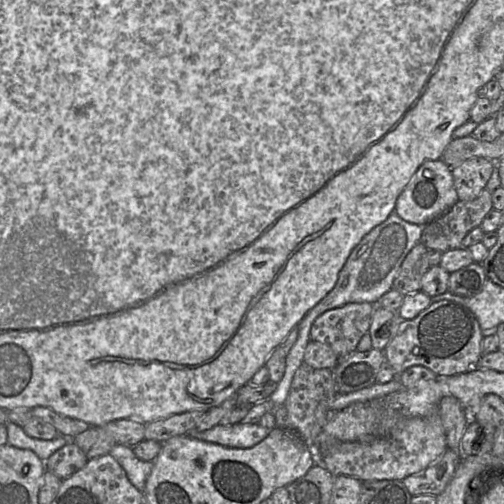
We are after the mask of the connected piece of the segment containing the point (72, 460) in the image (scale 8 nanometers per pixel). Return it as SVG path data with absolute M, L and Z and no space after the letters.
M68 441L45 461L45 468L64 480L82 469L87 462L85 453L73 441Z

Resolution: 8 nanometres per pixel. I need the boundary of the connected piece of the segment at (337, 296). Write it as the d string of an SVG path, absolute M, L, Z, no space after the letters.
M392 213L384 222L374 227L353 248L346 263L339 272L333 289L319 301L298 323L297 339L286 356L285 371L282 379L273 385L269 400L273 404L276 427L285 429L287 410L284 406L292 379L299 366L304 363L303 357L306 346L310 342L310 329L315 319L326 311L342 307L349 303L370 303L377 305L380 298L392 289L393 282L400 267L411 249L421 242L423 226L409 223Z

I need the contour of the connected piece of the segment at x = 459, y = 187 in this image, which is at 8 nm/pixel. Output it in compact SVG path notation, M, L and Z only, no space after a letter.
M472 157L452 168L455 190L460 201L475 199L485 186L496 163L483 158Z

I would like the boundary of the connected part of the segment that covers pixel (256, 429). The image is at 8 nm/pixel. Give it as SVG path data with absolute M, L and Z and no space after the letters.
M236 423L215 426L203 432L193 428L186 434L199 441L215 443L229 448L248 449L264 440L269 432L268 429L259 424Z

